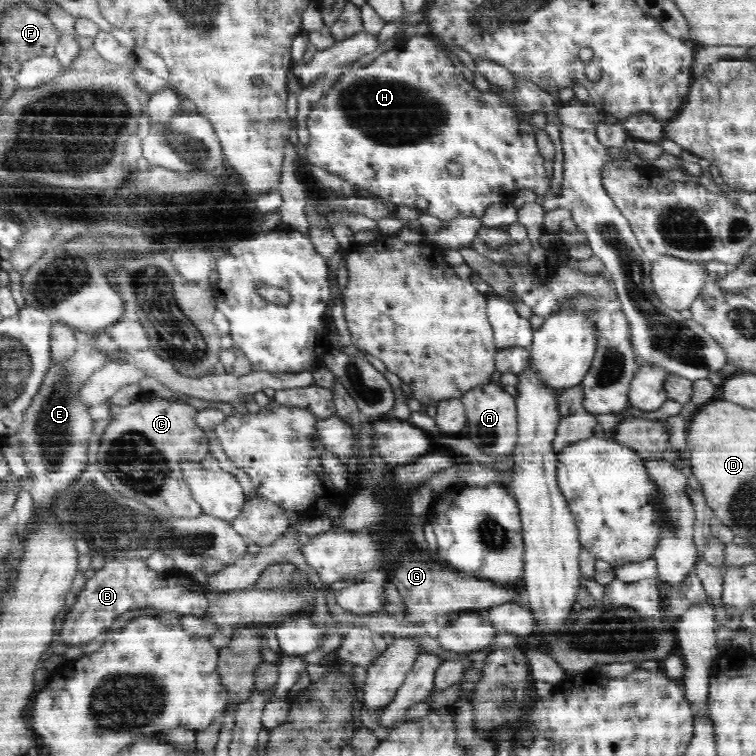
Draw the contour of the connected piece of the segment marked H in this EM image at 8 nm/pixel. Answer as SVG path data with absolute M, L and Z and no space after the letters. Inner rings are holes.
M424 34L411 36L408 46L402 50L394 47L366 66L342 69L326 97L312 104L309 111L306 124L310 146L306 158L394 206L414 209L416 200L424 198L428 208L421 213L443 221L457 216L480 219L492 204L511 203L512 194L520 188L530 188L537 196L546 195L546 160L539 150L535 128L526 121L520 124L516 112L496 92L478 92L468 84L469 74L452 60L456 59L448 57Z

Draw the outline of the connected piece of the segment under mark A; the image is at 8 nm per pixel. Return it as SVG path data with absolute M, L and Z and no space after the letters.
M481 383L480 386L474 386L472 390L468 390L461 401L465 406L467 416L467 428L470 434L467 437L474 444L488 454L490 458L497 461L506 460L517 444L517 408L514 396L502 392L498 386L494 384Z

